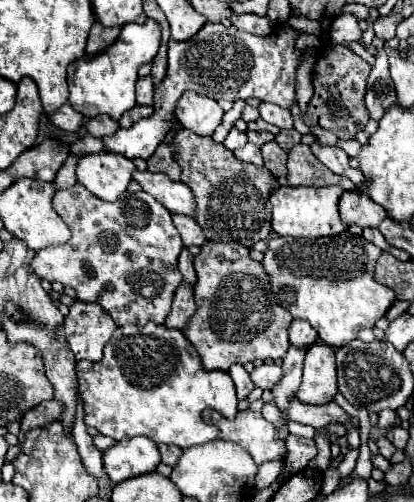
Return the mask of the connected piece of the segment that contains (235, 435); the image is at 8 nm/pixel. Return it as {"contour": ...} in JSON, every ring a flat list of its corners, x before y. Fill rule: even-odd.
{"contour":[[240,411,234,421,212,413,212,425,220,429,218,439,238,443,244,447,256,465,274,461,286,455,284,441,274,437,274,425,268,423,258,411]]}

